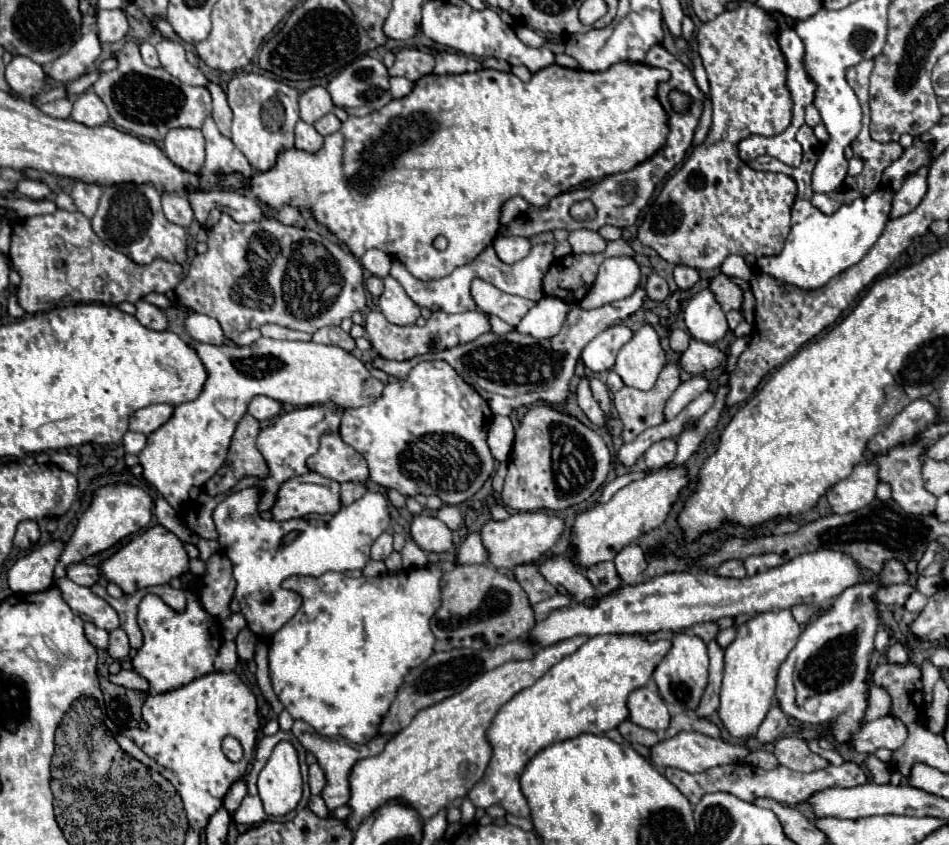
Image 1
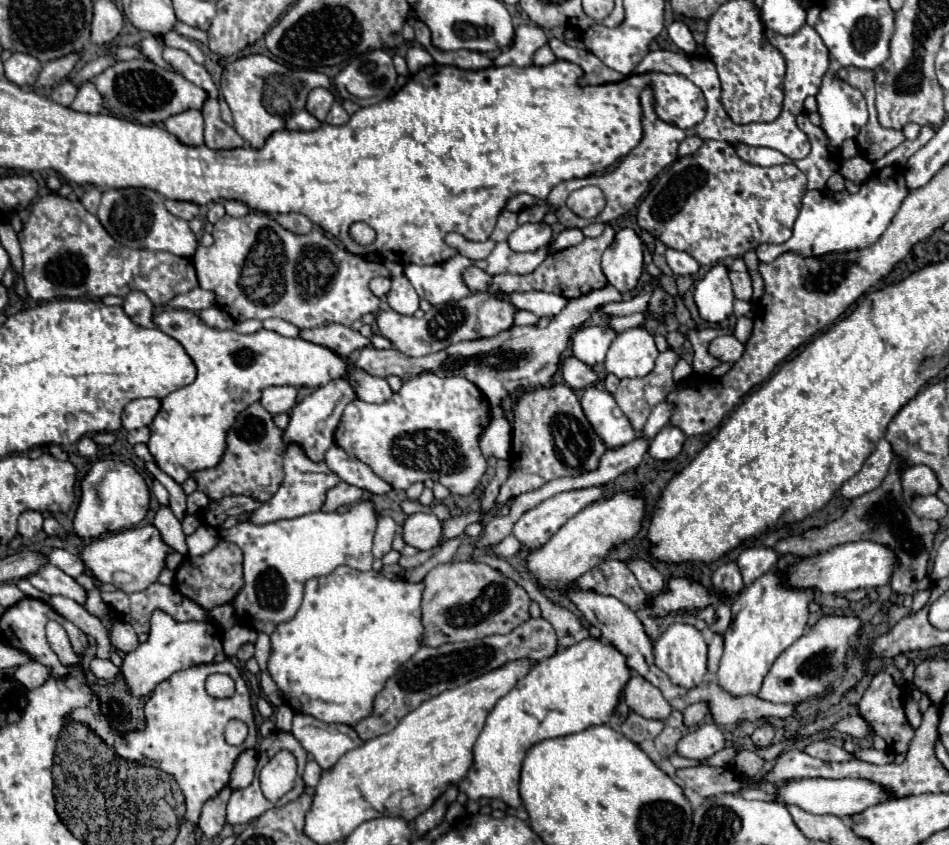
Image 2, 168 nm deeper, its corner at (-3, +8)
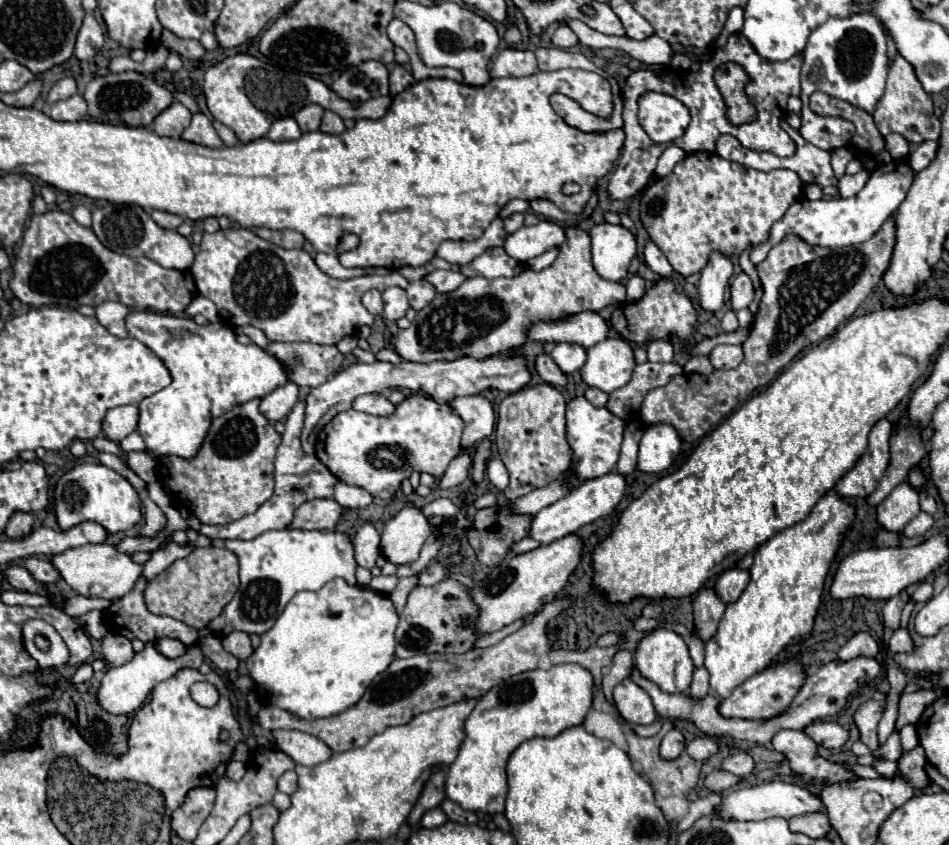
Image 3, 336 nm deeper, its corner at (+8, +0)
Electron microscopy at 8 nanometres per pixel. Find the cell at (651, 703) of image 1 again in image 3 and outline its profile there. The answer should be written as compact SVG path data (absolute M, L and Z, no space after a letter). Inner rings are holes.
M625 678L621 684L615 686L613 698L623 720L631 724L651 724L657 720L649 694L631 678Z

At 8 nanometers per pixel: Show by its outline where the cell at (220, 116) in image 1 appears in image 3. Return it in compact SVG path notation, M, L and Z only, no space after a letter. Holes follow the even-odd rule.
M213 122L213 126L215 126L215 130L217 130L217 134L219 134L219 138L223 140L223 144L225 146L235 146L237 142L239 142L239 138L235 136L235 132L231 130L231 128L227 128L227 126L223 126L221 122Z

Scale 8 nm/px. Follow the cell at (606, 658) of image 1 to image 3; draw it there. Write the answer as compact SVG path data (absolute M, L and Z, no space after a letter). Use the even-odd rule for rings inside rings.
M559 664L549 670L531 670L517 674L497 688L491 688L477 700L473 712L463 724L465 738L459 754L449 766L445 794L463 810L499 814L505 810L507 774L505 766L511 752L535 736L557 736L565 728L579 726L593 702L593 678L577 664Z

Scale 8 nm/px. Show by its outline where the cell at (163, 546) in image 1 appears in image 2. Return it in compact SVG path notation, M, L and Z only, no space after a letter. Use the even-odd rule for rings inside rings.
M148 524L90 542L82 550L82 560L92 570L96 580L114 584L124 592L140 592L158 580L160 572L166 568L166 556L172 552L174 550L162 540L158 528Z

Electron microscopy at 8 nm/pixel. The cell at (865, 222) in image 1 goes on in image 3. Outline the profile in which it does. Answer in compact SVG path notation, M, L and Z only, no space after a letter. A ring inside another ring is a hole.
M893 160L889 164L877 166L871 172L867 184L853 198L831 198L831 200L815 200L815 202L807 198L795 200L785 212L785 216L771 226L769 238L763 244L753 248L751 262L753 264L763 262L769 248L781 242L783 236L789 232L801 236L809 244L819 244L825 248L841 248L841 246L851 246L851 244L869 240L881 228L881 224L895 214L899 204L905 200L907 190L913 184L913 178L915 178L915 172L909 166L909 162Z

